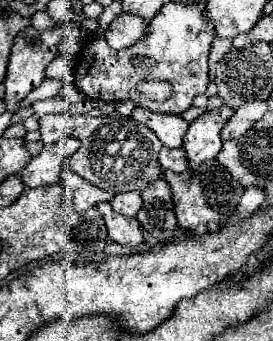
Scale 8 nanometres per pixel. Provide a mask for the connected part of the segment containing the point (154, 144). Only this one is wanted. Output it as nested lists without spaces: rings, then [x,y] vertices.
[[[118,112],[102,116],[46,114],[40,118],[40,134],[42,142],[56,142],[66,136],[78,138],[82,146],[70,160],[66,160],[66,170],[76,172],[100,190],[108,190],[114,194],[142,190],[148,182],[156,180],[162,174],[158,154],[164,146],[148,126],[138,124],[136,120],[132,120],[132,116],[122,116]]]

